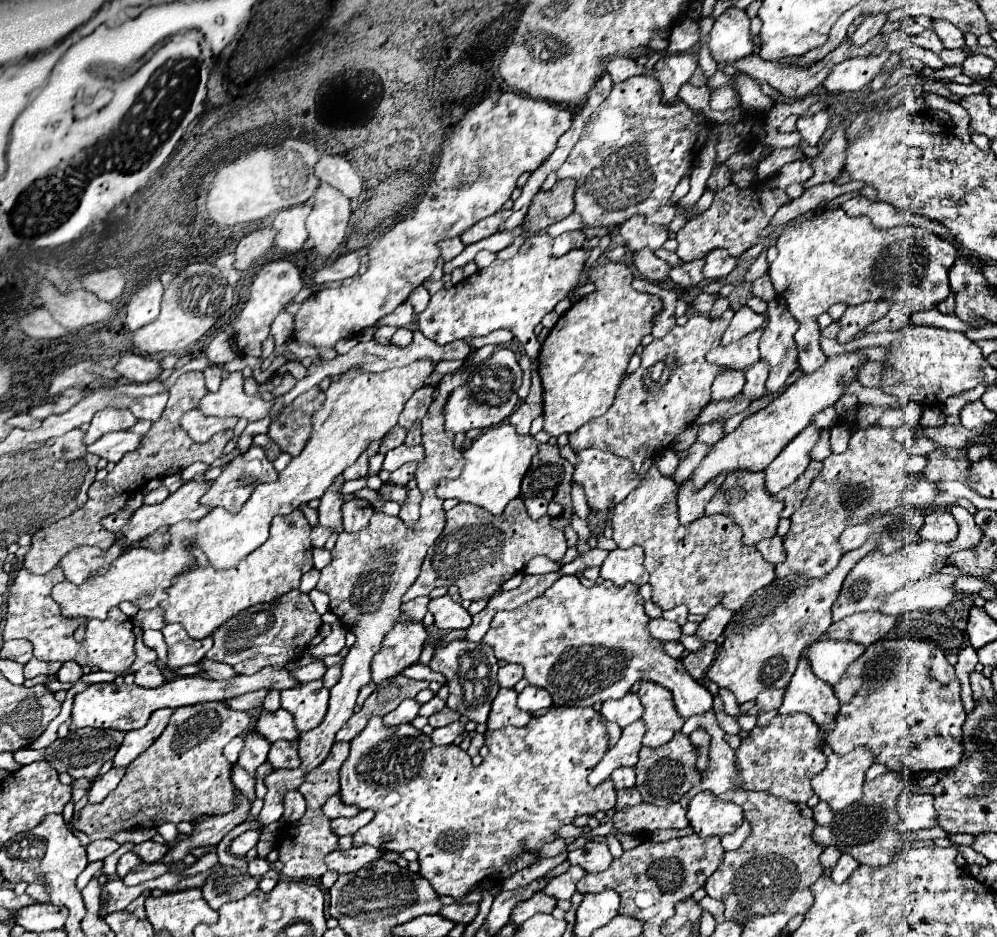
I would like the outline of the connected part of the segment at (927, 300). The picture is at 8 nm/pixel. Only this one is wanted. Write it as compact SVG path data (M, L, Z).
M841 208L823 210L813 220L805 220L799 226L787 228L777 238L777 250L779 254L769 266L769 276L777 296L785 300L791 316L799 322L795 342L799 346L799 366L803 372L815 372L825 362L823 350L819 346L817 318L823 312L827 312L829 306L837 302L843 302L847 306L857 306L871 300L891 300L891 302L907 302L913 306L927 306L927 310L931 310L951 294L949 270L957 256L957 250L949 240L939 238L931 232L913 226L879 230L871 224L867 216L851 218Z

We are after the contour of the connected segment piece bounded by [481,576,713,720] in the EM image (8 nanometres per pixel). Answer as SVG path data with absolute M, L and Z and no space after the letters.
M561 576L553 586L549 586L539 598L515 608L501 610L493 616L489 632L481 640L495 650L497 660L509 664L519 664L525 670L525 680L531 686L551 688L555 706L593 706L595 702L605 702L609 698L623 698L637 680L651 680L673 692L675 708L681 718L699 716L711 710L711 692L693 680L683 668L681 660L671 658L663 650L663 640L653 638L647 632L649 616L643 610L643 600L639 596L639 586L627 584L617 588L613 582L601 582L585 588L577 576Z

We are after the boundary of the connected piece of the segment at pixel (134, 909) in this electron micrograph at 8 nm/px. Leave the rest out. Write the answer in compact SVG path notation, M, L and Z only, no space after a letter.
M149 892L147 894L141 894L135 902L131 902L131 906L127 906L127 912L131 914L131 916L135 916L135 918L139 918L139 920L145 920L145 898L149 896Z

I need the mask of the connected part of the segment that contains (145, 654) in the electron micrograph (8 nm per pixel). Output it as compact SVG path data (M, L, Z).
M134 624L133 626L133 632L135 635L135 653L136 653L136 659L132 663L132 665L129 667L130 673L135 673L137 670L139 670L141 667L143 667L145 664L149 662L155 663L157 660L156 653L146 647L143 643L143 630L141 627L137 624Z

